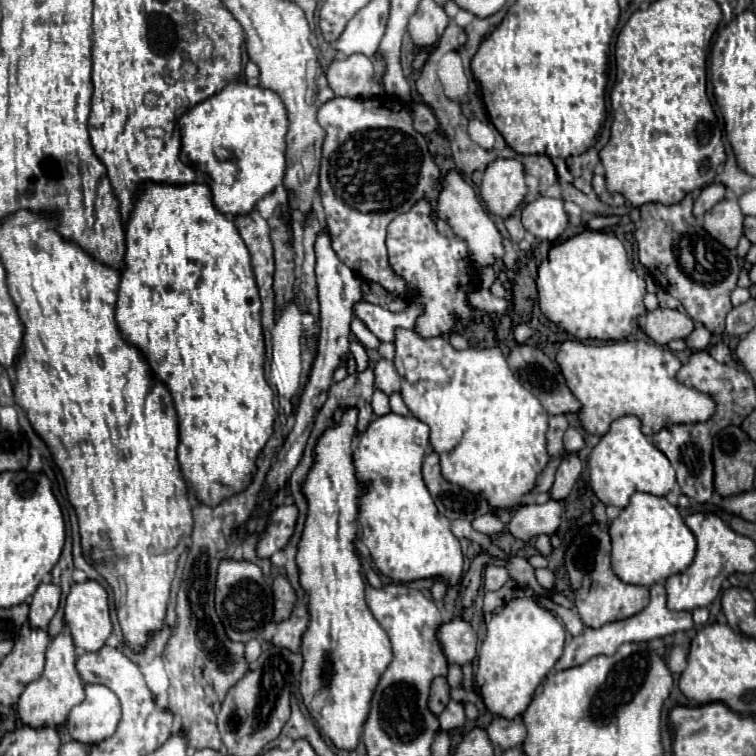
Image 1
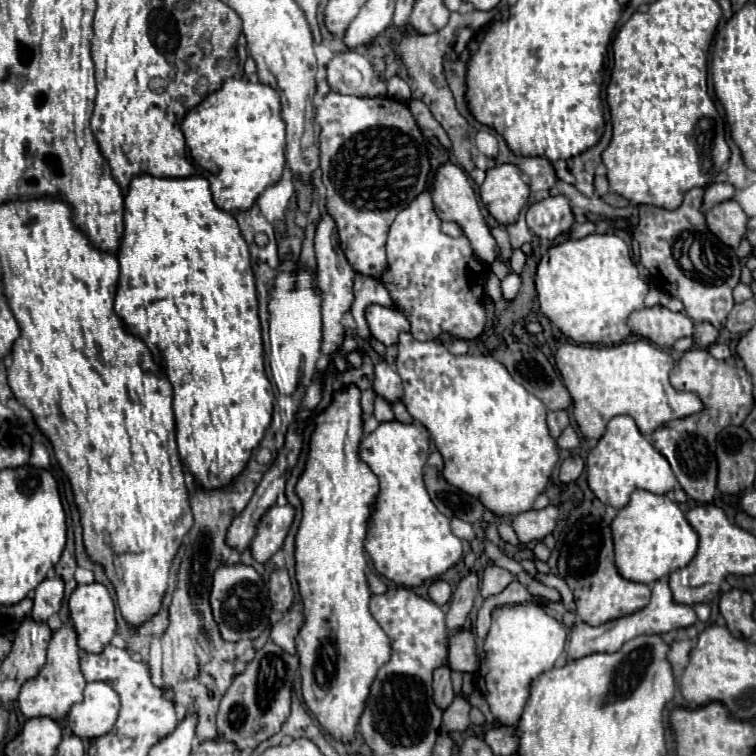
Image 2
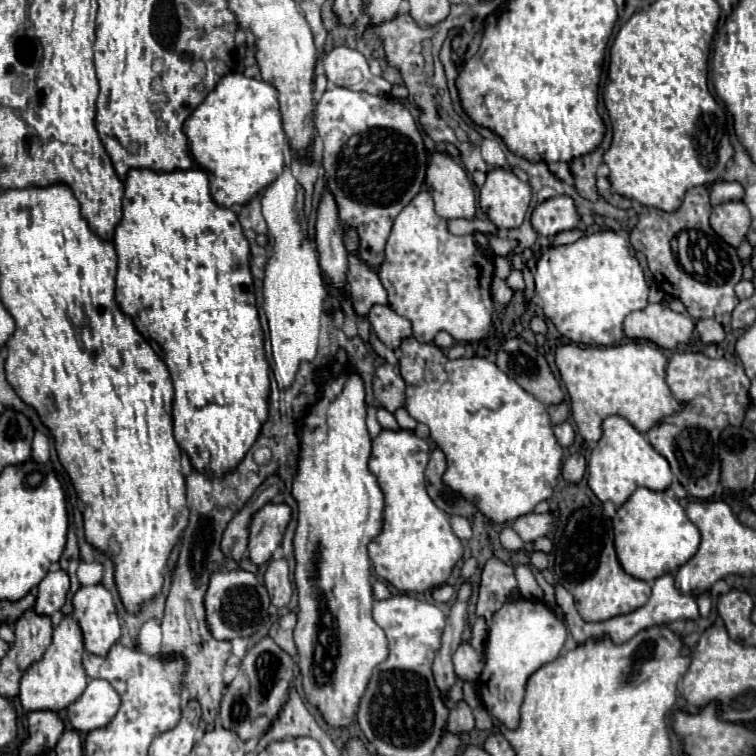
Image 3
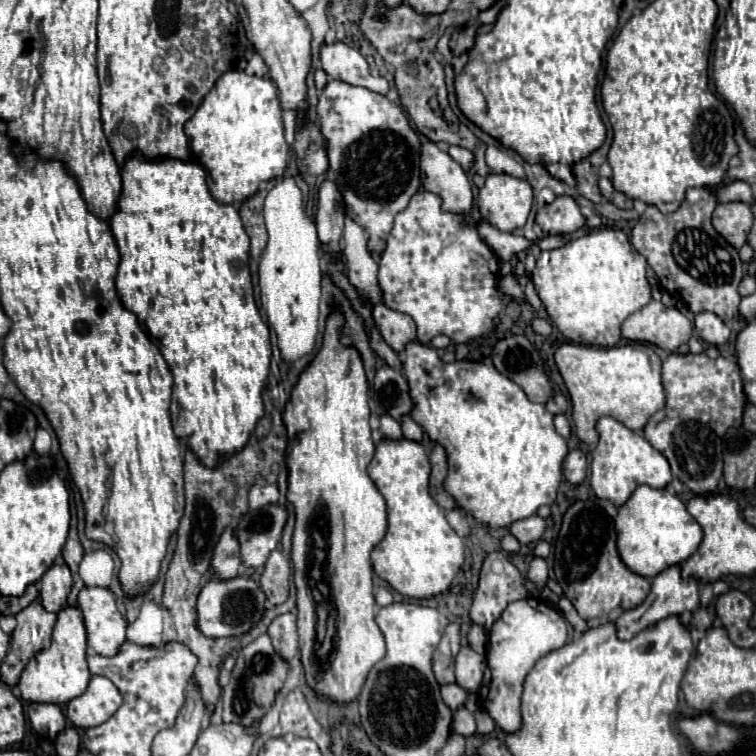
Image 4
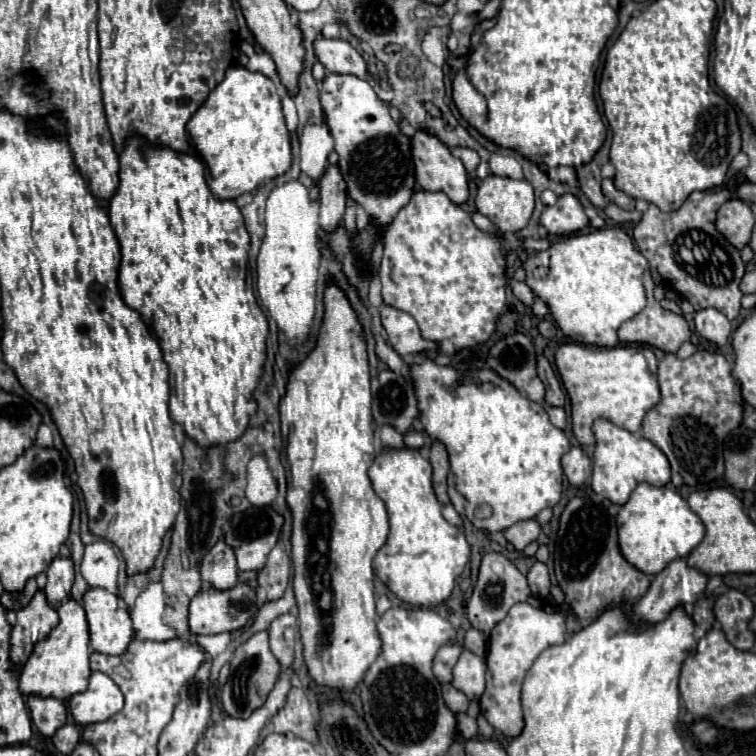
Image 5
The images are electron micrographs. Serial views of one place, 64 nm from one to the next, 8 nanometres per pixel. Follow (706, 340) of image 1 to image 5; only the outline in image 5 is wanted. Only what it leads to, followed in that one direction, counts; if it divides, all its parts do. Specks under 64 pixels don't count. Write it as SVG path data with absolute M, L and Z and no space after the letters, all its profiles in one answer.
M716 308L696 312L694 330L708 342L714 342L716 346L724 346L732 332L728 318L724 318L724 314L720 314L720 310Z

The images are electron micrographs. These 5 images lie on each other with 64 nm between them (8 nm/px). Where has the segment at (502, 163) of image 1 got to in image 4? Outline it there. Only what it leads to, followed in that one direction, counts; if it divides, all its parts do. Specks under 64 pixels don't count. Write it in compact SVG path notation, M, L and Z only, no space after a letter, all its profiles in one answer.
M488 174L486 184L478 192L478 208L484 220L502 232L512 232L526 224L526 218L532 208L532 188L526 180L512 178L508 174Z

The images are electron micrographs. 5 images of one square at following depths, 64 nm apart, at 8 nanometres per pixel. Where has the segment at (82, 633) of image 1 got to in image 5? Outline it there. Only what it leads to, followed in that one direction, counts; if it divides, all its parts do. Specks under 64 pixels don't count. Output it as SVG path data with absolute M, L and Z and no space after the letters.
M90 588L82 596L86 610L90 646L100 654L122 654L132 642L132 620L128 610L118 608L116 594L104 588Z

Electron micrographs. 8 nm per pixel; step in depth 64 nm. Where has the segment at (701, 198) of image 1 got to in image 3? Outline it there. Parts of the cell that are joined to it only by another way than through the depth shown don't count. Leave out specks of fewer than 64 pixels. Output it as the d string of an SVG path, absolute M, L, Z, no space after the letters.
M714 182L710 186L710 204L718 206L730 200L742 200L744 188L738 182Z

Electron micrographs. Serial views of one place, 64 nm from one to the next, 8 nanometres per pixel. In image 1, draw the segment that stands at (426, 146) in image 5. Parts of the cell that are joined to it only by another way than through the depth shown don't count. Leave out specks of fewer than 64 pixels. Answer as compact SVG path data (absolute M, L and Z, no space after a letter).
M450 172L446 176L444 188L438 196L438 216L446 220L454 232L456 238L462 238L468 246L468 254L474 262L478 264L488 264L488 260L496 260L504 256L504 246L502 246L502 234L498 232L496 224L492 218L484 212L482 204L478 202L472 186L468 186L458 172Z

